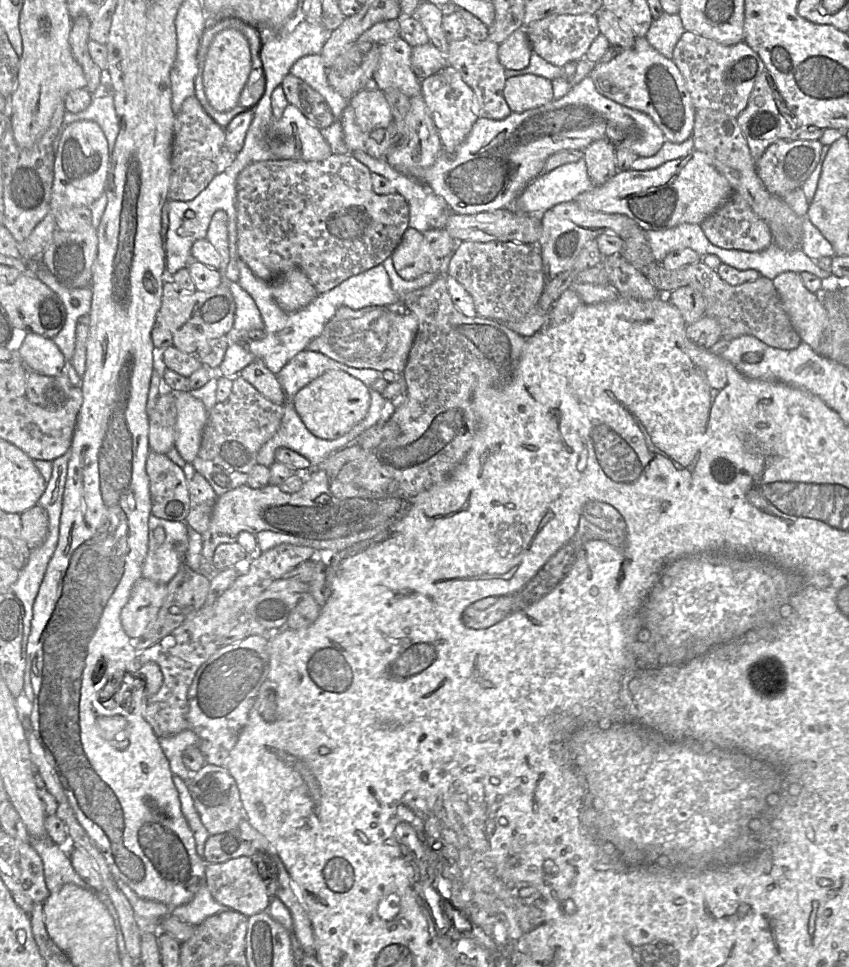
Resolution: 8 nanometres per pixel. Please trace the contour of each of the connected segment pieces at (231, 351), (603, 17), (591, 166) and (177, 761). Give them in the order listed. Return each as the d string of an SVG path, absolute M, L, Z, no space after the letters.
M241 258L237 259L237 266L239 269L238 284L251 296L251 298L255 302L264 324L263 330L265 332L265 337L262 340L252 340L247 337L248 332L237 332L232 329L227 334L228 348L224 355L223 361L218 367L218 375L224 377L236 377L237 375L239 375L239 372L243 368L245 368L256 359L262 360L266 368L276 376L276 374L279 373L279 371L291 358L293 358L300 351L304 350L313 339L321 334L325 325L336 314L337 310L340 307L347 306L353 310L359 310L369 306L389 306L391 304L402 301L400 297L393 291L389 276L383 264L380 264L365 272L346 279L341 284L326 293L318 294L318 296L306 307L296 312L287 313L281 310L273 300L269 283L266 283L257 278L246 265L246 263L241 260Z
M601 9L596 14L600 34L605 36L610 46L621 52L630 49L635 42L631 28L609 10Z
M597 140L587 146L584 149L584 159L593 186L603 185L618 173L616 149L605 140Z
M190 729L159 739L159 744L169 762L172 774L180 777L185 782L189 780L191 773L185 767L182 755L187 747L198 746L198 743L198 736Z

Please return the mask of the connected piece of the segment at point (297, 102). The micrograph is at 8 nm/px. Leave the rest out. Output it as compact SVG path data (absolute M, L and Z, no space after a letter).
M288 74L281 87L289 104L296 106L315 127L324 129L338 121L324 97L302 79Z

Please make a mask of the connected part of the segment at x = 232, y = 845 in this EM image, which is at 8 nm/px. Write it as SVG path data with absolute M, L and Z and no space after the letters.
M238 828L231 831L209 835L204 846L204 860L207 864L223 863L245 856L245 848L250 848Z

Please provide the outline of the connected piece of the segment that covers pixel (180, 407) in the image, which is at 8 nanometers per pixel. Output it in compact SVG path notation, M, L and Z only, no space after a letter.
M172 391L176 407L174 447L186 463L195 459L208 416L203 403L189 392Z

